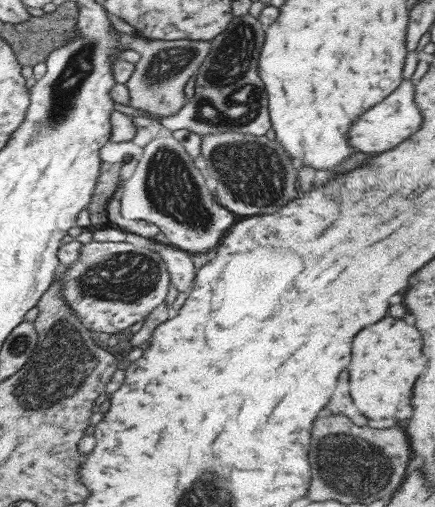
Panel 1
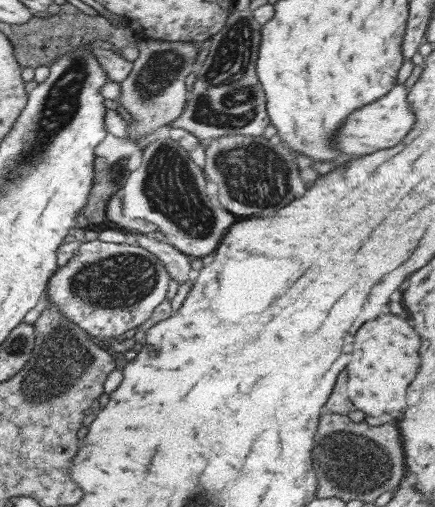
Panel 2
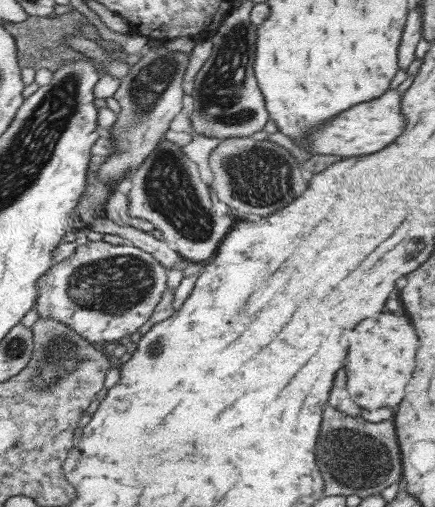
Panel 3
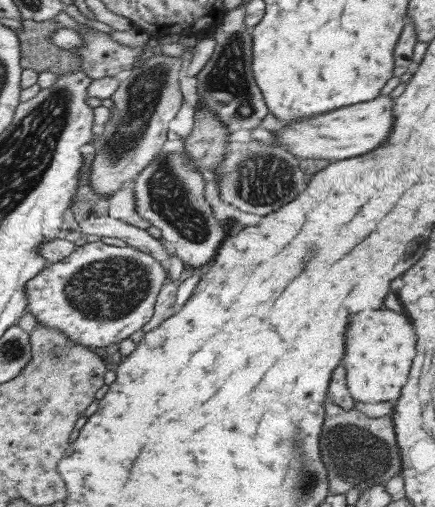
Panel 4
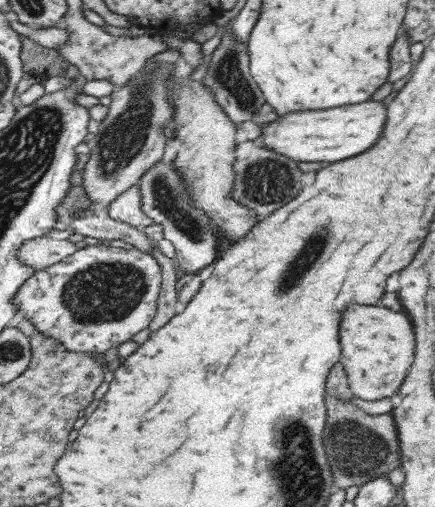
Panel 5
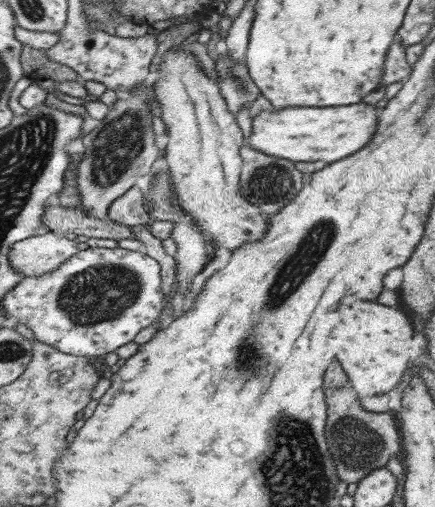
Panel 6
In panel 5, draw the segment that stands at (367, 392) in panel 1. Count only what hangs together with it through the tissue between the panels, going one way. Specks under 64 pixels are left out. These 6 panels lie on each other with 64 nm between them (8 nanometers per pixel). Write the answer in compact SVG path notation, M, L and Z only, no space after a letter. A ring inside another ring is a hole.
M359 306L355 322L343 322L343 364L355 402L391 396L403 382L413 360L413 330L407 316L379 306Z

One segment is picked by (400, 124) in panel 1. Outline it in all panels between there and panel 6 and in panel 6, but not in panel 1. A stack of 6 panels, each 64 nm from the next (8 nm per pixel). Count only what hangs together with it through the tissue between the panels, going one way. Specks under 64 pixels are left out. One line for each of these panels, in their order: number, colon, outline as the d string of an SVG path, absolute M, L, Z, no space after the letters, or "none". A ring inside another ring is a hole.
2: M399 84L395 86L395 90L385 94L381 100L359 108L359 112L351 114L343 130L335 136L335 146L343 150L345 154L355 154L355 156L367 156L367 154L375 154L379 150L397 146L415 124L415 114L409 108L407 94L409 90L405 90L405 86Z
3: M389 90L381 98L373 102L363 102L349 112L343 112L337 120L327 122L327 126L321 126L309 140L311 148L305 148L315 154L331 154L331 156L341 156L341 158L359 158L359 156L369 156L375 154L387 146L391 146L405 130L407 120L401 114L401 94L395 90Z
4: M379 96L371 102L363 102L357 106L347 106L343 110L335 110L331 114L323 114L317 118L307 118L303 122L295 122L291 126L283 126L277 132L279 146L287 148L291 154L299 158L325 158L333 162L343 162L349 158L359 158L377 150L393 132L393 100L389 96Z
5: M363 102L355 106L341 106L335 110L305 110L297 114L277 116L269 126L263 126L263 136L257 144L291 156L299 162L345 162L367 152L379 140L387 120L387 106L381 102Z
6: M355 104L355 106L333 106L333 108L291 108L291 110L275 110L267 112L263 110L255 120L253 120L253 132L247 140L249 146L253 146L259 152L277 156L277 158L287 158L293 162L317 162L323 160L327 164L341 162L343 158L351 158L357 154L361 148L365 148L373 134L377 132L379 124L379 114L375 106L365 106L365 104Z

